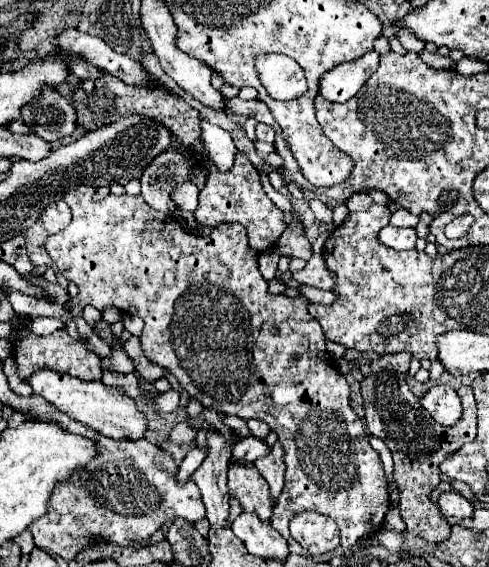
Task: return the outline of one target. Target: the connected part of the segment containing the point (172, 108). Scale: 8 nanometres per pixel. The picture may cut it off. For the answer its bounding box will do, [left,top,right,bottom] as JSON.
[71,73,201,145]

